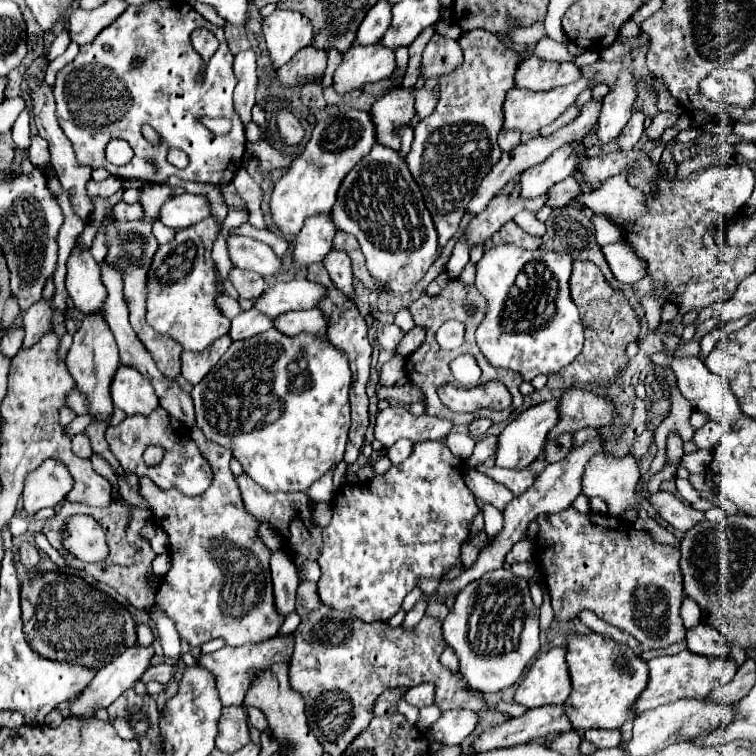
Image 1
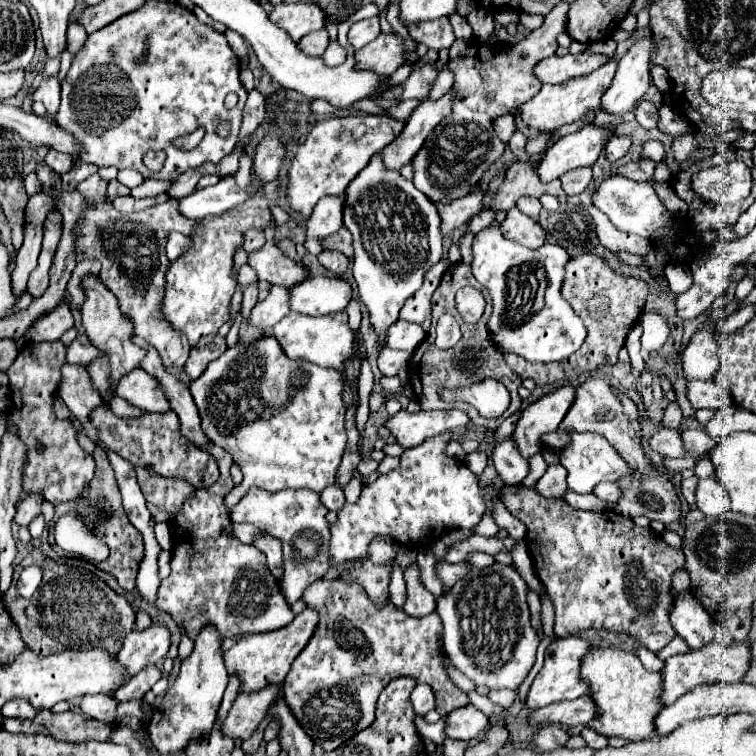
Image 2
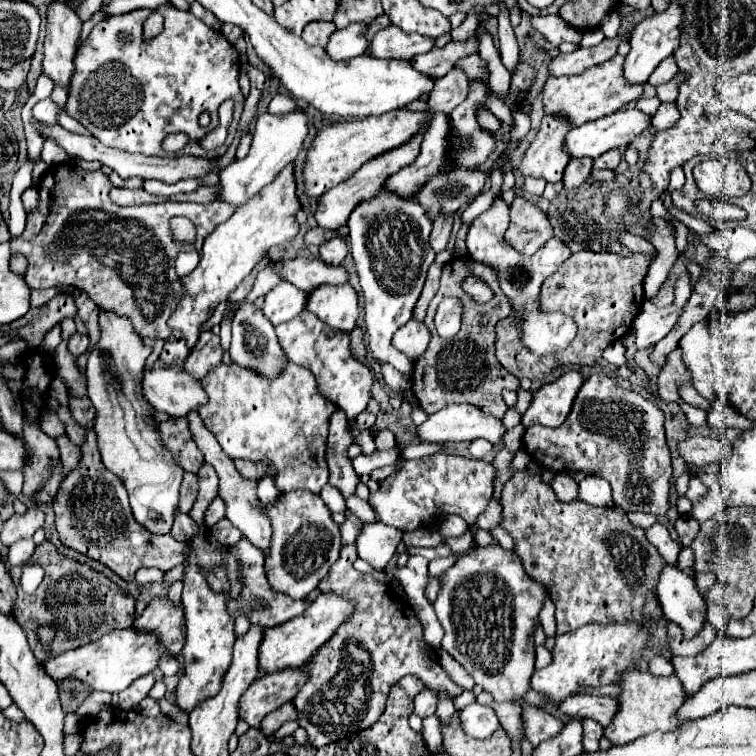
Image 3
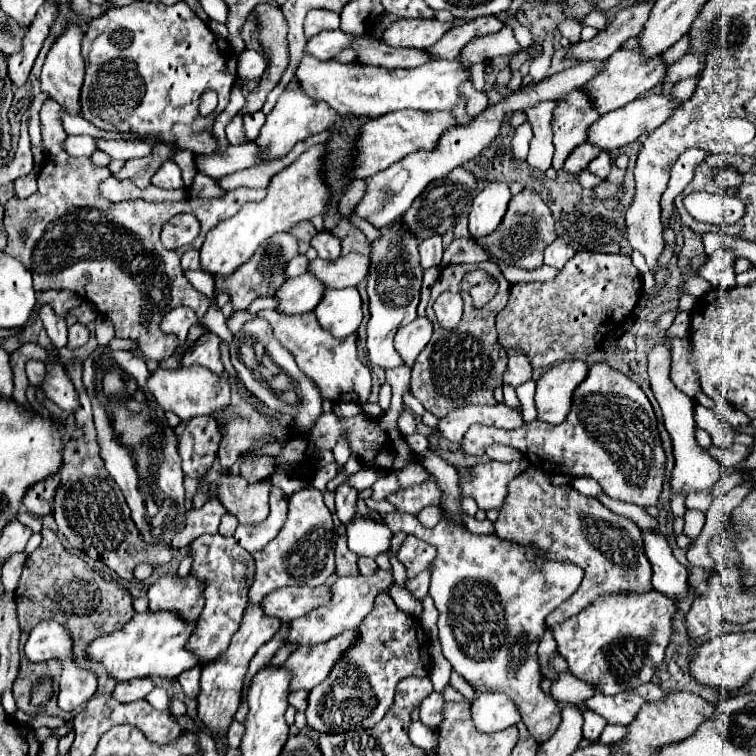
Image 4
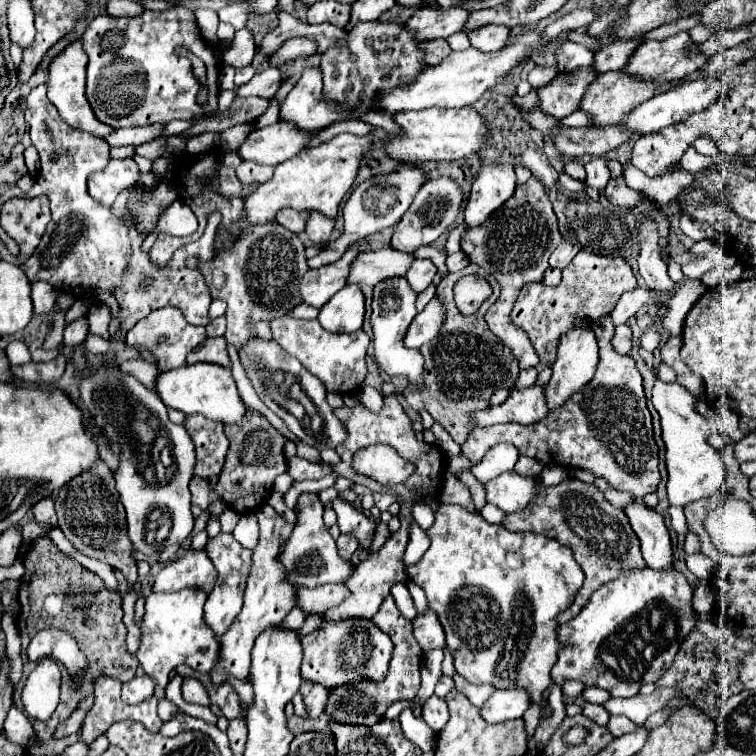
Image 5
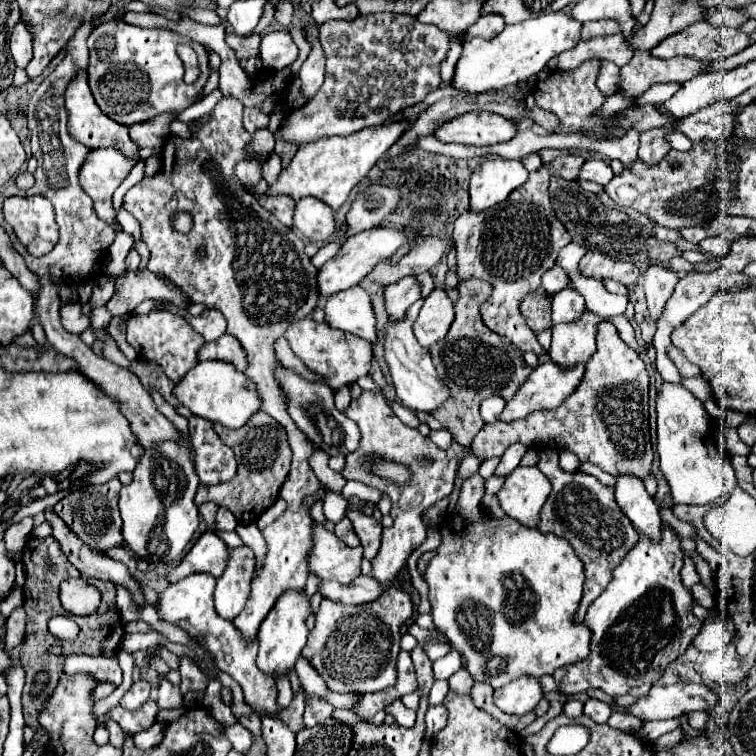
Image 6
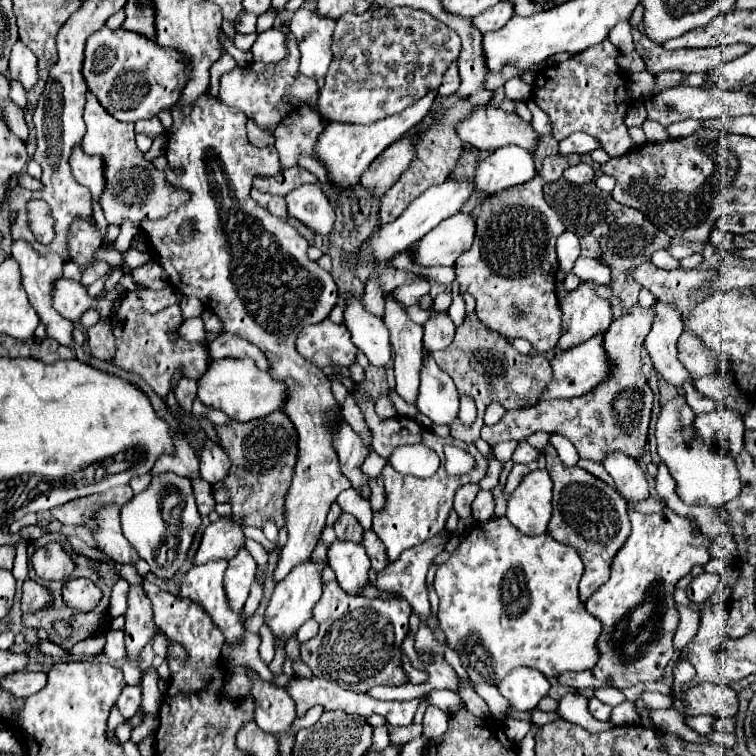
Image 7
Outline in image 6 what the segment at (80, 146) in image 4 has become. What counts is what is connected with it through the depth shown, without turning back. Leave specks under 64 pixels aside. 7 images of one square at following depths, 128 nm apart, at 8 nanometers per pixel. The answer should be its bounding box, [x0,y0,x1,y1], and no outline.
[175,88,222,123]

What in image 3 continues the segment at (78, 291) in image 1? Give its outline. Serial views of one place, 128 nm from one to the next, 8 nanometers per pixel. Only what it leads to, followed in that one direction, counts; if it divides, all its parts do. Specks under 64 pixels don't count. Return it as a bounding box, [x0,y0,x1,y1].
[88,312,184,534]

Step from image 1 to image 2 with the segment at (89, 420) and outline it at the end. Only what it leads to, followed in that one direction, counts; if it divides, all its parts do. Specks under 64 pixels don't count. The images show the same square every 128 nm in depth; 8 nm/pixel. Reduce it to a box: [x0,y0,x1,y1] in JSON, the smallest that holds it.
[108,396,144,418]

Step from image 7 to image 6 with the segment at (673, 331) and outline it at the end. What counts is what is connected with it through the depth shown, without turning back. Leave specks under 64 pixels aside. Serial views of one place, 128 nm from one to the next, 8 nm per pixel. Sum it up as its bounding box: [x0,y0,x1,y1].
[644,264,678,322]

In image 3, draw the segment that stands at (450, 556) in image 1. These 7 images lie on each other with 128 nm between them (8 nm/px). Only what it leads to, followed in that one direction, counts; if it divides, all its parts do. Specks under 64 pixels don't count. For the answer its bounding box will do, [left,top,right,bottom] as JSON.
[340,454,498,544]

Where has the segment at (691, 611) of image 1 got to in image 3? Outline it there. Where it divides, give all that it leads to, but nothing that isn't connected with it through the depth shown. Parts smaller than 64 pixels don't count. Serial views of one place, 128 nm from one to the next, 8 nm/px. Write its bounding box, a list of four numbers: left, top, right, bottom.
[678,548,694,572]

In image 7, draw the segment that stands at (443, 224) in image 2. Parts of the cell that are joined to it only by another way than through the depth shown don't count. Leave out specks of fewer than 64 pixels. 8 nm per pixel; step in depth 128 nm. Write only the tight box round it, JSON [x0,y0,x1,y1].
[384,298,422,404]

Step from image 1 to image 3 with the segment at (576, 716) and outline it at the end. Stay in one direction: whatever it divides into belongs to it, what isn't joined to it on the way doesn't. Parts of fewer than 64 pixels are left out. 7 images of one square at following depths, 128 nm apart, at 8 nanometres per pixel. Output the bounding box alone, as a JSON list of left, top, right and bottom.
[604,672,688,746]

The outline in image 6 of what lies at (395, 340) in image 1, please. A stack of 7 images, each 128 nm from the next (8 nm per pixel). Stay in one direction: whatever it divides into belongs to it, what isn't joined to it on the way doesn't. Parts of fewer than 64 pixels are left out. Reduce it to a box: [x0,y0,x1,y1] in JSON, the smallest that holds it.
[414,288,454,348]

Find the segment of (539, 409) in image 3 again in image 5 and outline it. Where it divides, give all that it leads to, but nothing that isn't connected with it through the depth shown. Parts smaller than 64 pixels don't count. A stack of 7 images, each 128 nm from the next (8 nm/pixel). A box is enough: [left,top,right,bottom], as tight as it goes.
[546,324,632,408]

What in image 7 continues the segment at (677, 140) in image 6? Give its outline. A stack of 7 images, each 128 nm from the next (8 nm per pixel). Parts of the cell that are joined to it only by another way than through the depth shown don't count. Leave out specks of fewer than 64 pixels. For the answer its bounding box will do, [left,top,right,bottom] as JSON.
[642,120,668,142]

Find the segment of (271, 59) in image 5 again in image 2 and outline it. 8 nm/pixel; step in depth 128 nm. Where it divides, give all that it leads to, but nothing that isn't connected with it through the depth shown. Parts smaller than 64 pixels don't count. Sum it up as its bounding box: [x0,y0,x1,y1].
[348,18,380,50]

